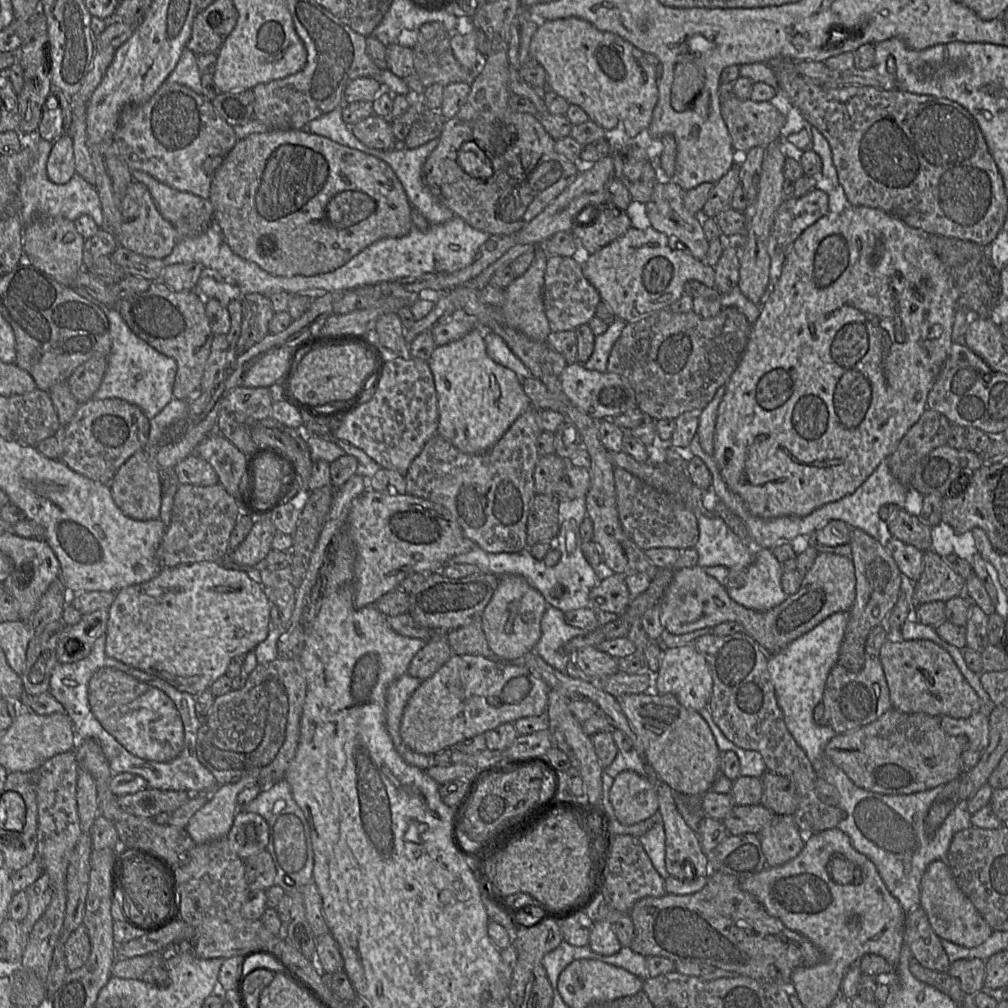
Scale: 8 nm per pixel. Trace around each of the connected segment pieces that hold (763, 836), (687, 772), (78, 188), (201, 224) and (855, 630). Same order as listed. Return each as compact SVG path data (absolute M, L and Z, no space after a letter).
M778 816L758 837L767 867L777 867L791 861L800 854L806 843L806 835L791 816Z
M645 693L615 697L624 715L642 741L648 764L659 778L675 792L692 796L703 796L722 771L722 753L705 720L692 709L682 706L672 694L650 696Z
M37 133L20 134L22 148L33 151L33 161L20 177L17 186L17 212L22 219L23 228L35 220L37 216L62 216L74 222L82 214L93 218L98 227L104 224L101 201L94 185L88 183L75 172L72 178L64 184L53 183L47 175L46 162L54 142L41 138Z
M132 181L126 190L121 203L122 223L119 235L116 238L118 245L126 249L155 259L168 256L175 245L183 238L195 237L204 233L213 220L213 208L208 199L204 206L190 213L177 224L172 224L164 219L155 205L148 188L141 182Z
M850 527L851 560L856 578L856 597L848 611L849 620L841 643L837 663L851 672L859 672L865 664L865 645L871 630L885 621L902 594L902 573L895 560L879 540L859 528Z

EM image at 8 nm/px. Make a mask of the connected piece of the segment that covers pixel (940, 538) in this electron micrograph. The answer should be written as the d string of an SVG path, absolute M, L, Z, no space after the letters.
M940 521L931 530L931 550L941 557L955 554L967 560L972 566L972 559L979 553L972 532L957 533L947 523Z

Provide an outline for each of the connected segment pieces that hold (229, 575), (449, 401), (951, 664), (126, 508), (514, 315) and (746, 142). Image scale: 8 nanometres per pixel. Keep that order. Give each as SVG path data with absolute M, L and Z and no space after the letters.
M207 561L162 567L151 580L115 593L108 608L105 654L196 697L225 675L232 658L266 639L269 621L266 590L246 571Z
M474 329L459 340L437 346L428 365L437 394L437 434L464 453L489 450L519 415L531 407L516 373L489 357L482 329Z
M888 637L880 651L880 661L890 692L892 709L907 714L968 718L982 710L976 692L964 678L951 655L931 640L903 640Z
M146 446L120 466L110 483L110 488L115 504L126 516L139 521L159 518L162 470Z
M543 246L535 249L535 257L529 268L505 289L505 302L501 306L507 323L536 341L546 341L551 332L543 305L544 273L548 256Z
M736 96L721 102L721 115L739 154L782 139L786 124L786 116L772 103L740 100Z

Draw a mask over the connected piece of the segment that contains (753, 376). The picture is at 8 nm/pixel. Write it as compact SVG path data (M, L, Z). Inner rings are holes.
M851 206L851 207L850 207L850 208L848 208L848 209L847 209L847 210L845 210L845 211L843 211L843 212L842 212L842 213L831 213L831 212L830 212L830 211L829 211L829 213L828 213L828 214L826 214L826 215L825 215L825 216L823 216L823 217L822 217L822 218L820 218L820 219L819 219L819 220L818 220L818 221L816 221L816 222L815 222L815 223L814 223L814 224L813 224L813 225L811 225L811 226L810 226L810 227L808 227L808 228L807 228L807 229L806 229L806 230L805 230L805 231L804 231L804 232L803 232L803 233L802 233L802 234L801 234L801 235L800 235L800 236L799 236L799 238L798 238L798 239L796 239L796 241L795 241L795 242L794 242L794 243L793 243L793 245L792 245L792 246L791 246L791 247L790 247L790 248L789 248L789 249L788 249L788 251L787 251L787 252L786 252L786 259L785 259L785 263L784 263L784 266L783 266L783 270L782 270L782 273L781 273L781 276L780 276L780 278L779 278L779 280L778 280L778 282L777 282L777 283L776 283L776 285L775 285L775 287L774 287L774 289L773 289L773 291L772 291L772 293L771 293L771 295L770 295L770 297L769 297L769 298L768 298L768 300L767 300L767 301L766 301L766 302L765 302L765 303L763 303L763 304L759 304L759 305L761 305L761 312L760 312L760 315L759 315L759 317L758 317L758 319L757 319L757 321L756 321L756 322L755 322L755 324L754 324L754 325L753 325L753 326L752 326L752 329L751 329L751 333L750 333L750 337L749 337L749 340L748 340L748 343L747 343L747 346L746 346L746 349L745 349L745 351L744 351L744 353L743 353L743 355L742 355L742 357L741 357L741 360L740 360L740 362L739 362L739 363L738 363L738 366L737 366L737 368L736 368L736 369L735 369L735 371L734 371L734 372L733 372L733 373L732 373L732 375L731 375L731 377L730 377L730 378L729 378L729 380L728 380L728 381L727 381L727 383L726 383L726 391L725 391L725 394L724 394L724 397L723 397L723 399L722 399L722 401L721 401L721 403L720 403L720 405L719 405L719 408L718 408L718 413L717 413L717 419L716 419L716 426L715 426L715 432L714 432L714 439L713 439L713 442L714 442L714 451L713 451L713 457L714 457L714 458L715 458L715 460L716 460L716 462L717 462L717 465L718 465L718 468L719 468L719 471L720 471L720 474L721 474L721 476L722 476L722 478L723 478L723 479L724 479L724 481L725 481L725 483L726 483L726 484L727 484L727 486L728 486L728 487L729 487L729 489L730 489L730 490L732 490L732 491L733 491L733 492L734 492L734 493L736 493L736 494L738 494L738 495L739 495L739 496L740 496L740 497L741 497L741 498L742 498L742 499L743 499L743 501L744 501L744 502L745 502L745 504L746 504L746 506L747 506L747 508L748 508L748 509L749 509L749 511L750 511L750 512L751 512L751 513L752 513L752 514L753 514L753 515L755 515L755 516L758 516L758 517L761 517L761 518L776 518L776 517L781 517L781 516L799 516L799 517L803 517L803 516L807 516L807 515L809 515L809 514L811 514L811 513L812 513L812 512L813 512L813 511L815 511L815 510L816 510L816 509L818 509L818 508L820 508L820 507L821 507L821 506L823 506L823 505L825 505L825 504L827 504L827 503L831 503L831 502L834 502L834 501L837 501L837 500L839 500L839 499L841 499L841 498L843 498L843 497L845 497L845 496L847 496L847 495L850 495L850 494L852 494L852 493L853 493L853 492L855 492L855 490L856 490L856 489L857 489L857 488L859 488L859 487L860 487L860 486L861 486L861 485L862 485L862 484L863 484L863 483L864 483L864 482L865 482L865 481L866 481L866 480L867 480L867 479L868 479L868 477L869 477L869 476L870 476L870 475L871 475L871 474L872 474L872 473L873 473L873 472L874 472L874 471L875 471L875 470L876 470L876 468L877 468L877 467L878 467L878 465L879 465L879 464L880 464L880 463L881 463L881 462L882 462L882 461L883 461L883 460L885 460L885 459L886 459L886 458L887 458L887 457L889 457L889 456L890 456L890 455L891 455L891 454L892 454L892 453L893 453L893 452L894 452L894 451L895 451L895 449L896 449L896 448L897 448L897 446L898 446L898 444L899 444L899 442L900 442L900 441L901 441L901 439L902 439L902 438L903 438L903 437L904 437L904 435L905 435L905 434L906 434L906 433L907 433L907 431L908 431L908 430L909 430L909 429L910 429L910 428L911 428L911 427L912 427L912 426L913 426L913 425L914 425L914 424L915 424L915 423L916 423L916 422L917 422L917 421L918 421L918 420L919 420L919 418L920 418L920 416L921 416L921 415L922 415L922 414L923 414L923 412L924 412L924 411L925 411L925 410L926 410L926 408L927 408L927 398L928 398L928 394L929 394L929 392L930 392L930 390L931 390L931 389L932 389L932 387L933 387L933 385L934 385L934 383L935 383L935 381L936 381L936 379L937 379L937 377L938 377L938 375L939 375L939 373L940 373L940 371L941 371L941 369L942 369L942 367L943 367L943 365L944 365L944 363L945 363L945 361L946 361L946 359L947 359L947 357L948 357L948 355L949 355L949 353L950 353L950 349L951 349L951 346L952 346L952 344L953 344L953 340L952 340L952 337L951 337L951 334L952 334L952 326L953 326L953 323L954 323L954 318L955 318L955 313L956 313L956 310L957 310L957 308L958 308L958 298L959 298L959 292L958 292L958 289L957 289L957 286L956 286L956 284L955 284L955 281L954 281L954 279L953 279L953 277L952 277L952 275L951 275L951 273L950 273L950 272L949 272L949 270L948 270L948 269L947 269L947 267L946 267L946 266L945 266L945 265L944 265L944 263L943 263L943 262L942 262L942 261L941 261L941 260L940 260L940 258L939 258L939 257L938 257L938 256L937 256L937 254L936 254L936 253L935 253L935 251L934 251L934 250L933 250L933 248L932 248L932 246L931 246L931 245L930 245L930 236L943 236L943 235L934 235L934 234L928 234L928 233L927 233L927 232L925 232L925 231L923 231L923 230L921 230L921 229L917 229L917 228L913 228L913 227L911 227L911 226L909 226L909 225L907 225L907 224L905 224L905 223L904 223L904 222L902 222L902 221L901 221L901 220L899 220L899 219L897 219L897 218L895 218L895 217L893 217L893 216L891 216L891 215L889 215L889 214L887 214L887 213L886 213L886 212L884 212L884 211L883 211L883 210L880 210L880 209L876 209L876 208L870 208L870 207L865 207L865 206Z

